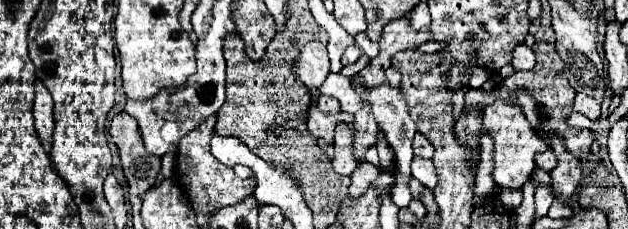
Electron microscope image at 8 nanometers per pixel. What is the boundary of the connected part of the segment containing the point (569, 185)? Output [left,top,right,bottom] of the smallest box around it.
[551,134,583,202]

